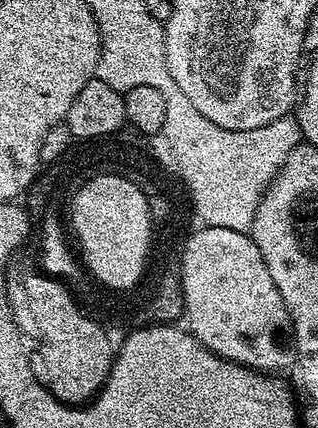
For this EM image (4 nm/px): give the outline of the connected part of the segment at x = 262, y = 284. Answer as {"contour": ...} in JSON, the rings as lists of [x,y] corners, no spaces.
{"contour":[[[223,230],[203,231],[195,235],[187,249],[182,274],[185,323],[187,321],[186,326],[198,343],[231,363],[252,367],[260,373],[283,373],[279,371],[296,366],[297,352],[289,309],[285,309],[285,301],[281,301],[281,293],[277,293],[277,285],[273,285],[273,277],[269,277],[269,269],[265,269],[261,249],[257,249],[250,236],[243,239],[241,235]]]}

